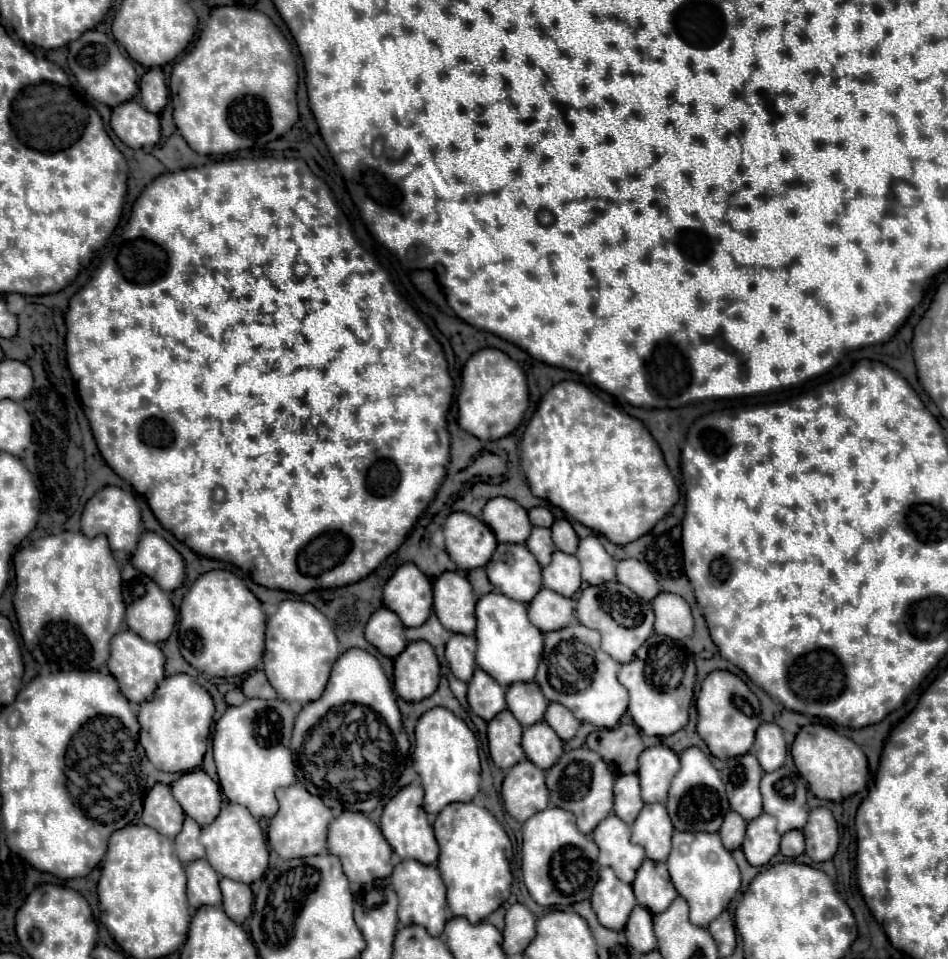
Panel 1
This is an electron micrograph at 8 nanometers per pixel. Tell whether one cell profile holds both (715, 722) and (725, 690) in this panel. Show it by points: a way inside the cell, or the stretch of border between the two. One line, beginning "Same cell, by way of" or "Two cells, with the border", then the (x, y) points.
Same cell, by way of (726, 706)

